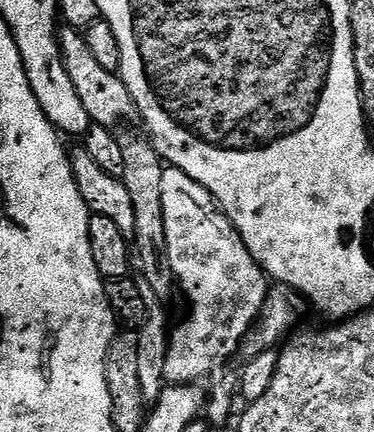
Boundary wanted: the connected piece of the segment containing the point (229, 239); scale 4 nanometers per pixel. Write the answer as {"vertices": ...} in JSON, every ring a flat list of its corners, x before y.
{"vertices":[[172,167,163,171,163,227,167,227,167,255,171,259,173,275,189,304,189,318,172,330,169,339,165,379,169,385,192,385,201,383,212,373,223,372,225,364,239,353,249,330,257,324,271,281,251,251,247,251,237,229,215,198,198,181]]}

